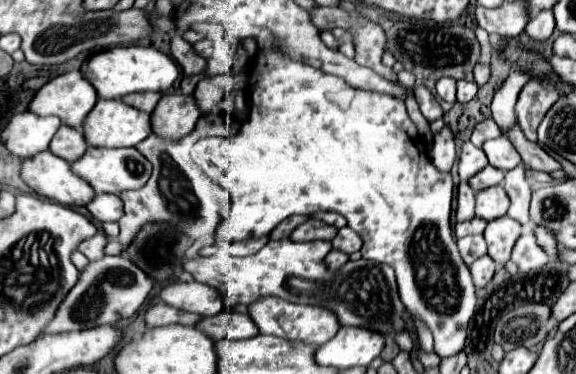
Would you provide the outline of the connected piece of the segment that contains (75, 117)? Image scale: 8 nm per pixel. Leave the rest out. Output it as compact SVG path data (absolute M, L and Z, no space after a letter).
M72 70L44 84L30 100L28 110L38 112L38 116L54 114L62 124L80 130L96 100L94 86L78 70Z

